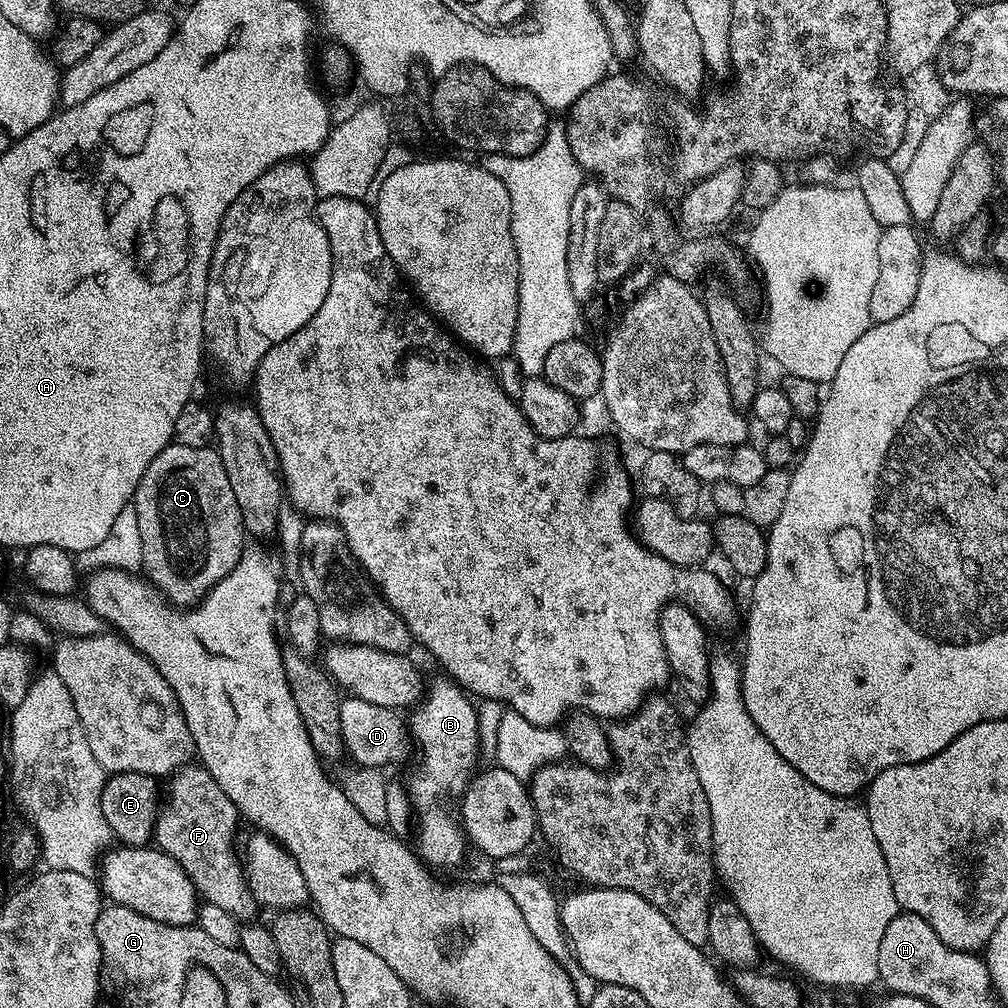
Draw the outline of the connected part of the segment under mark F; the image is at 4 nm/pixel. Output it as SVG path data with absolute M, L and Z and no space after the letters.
M189 762L173 772L166 784L166 795L156 814L155 847L170 854L190 878L196 895L205 904L226 910L236 921L248 922L258 911L258 905L242 871L238 848L232 845L236 823L241 823L240 811L226 798L222 786L196 762Z

